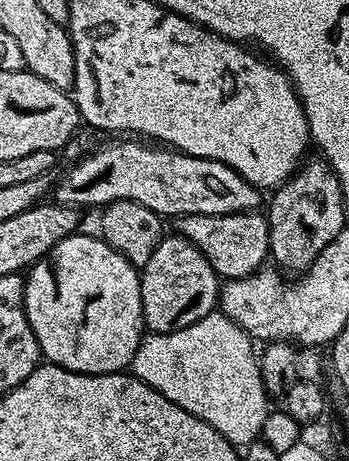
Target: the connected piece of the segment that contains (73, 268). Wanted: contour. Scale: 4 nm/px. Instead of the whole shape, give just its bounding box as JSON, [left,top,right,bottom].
[23,231,145,373]

